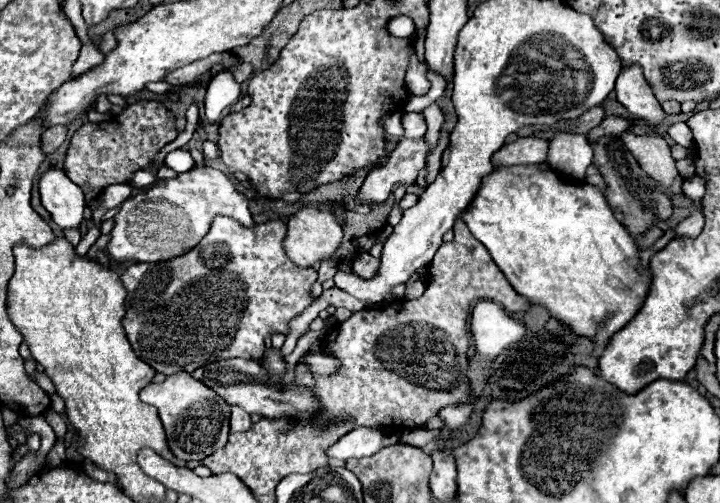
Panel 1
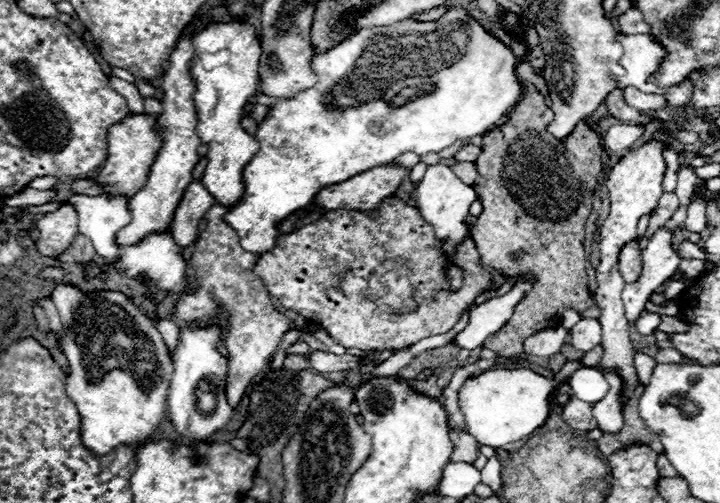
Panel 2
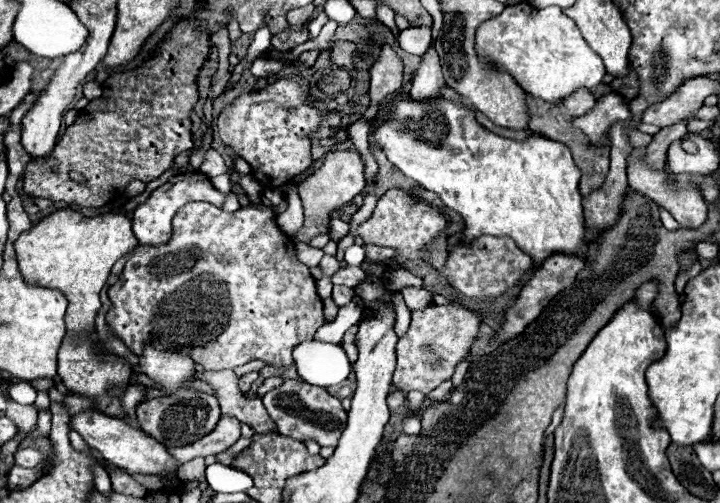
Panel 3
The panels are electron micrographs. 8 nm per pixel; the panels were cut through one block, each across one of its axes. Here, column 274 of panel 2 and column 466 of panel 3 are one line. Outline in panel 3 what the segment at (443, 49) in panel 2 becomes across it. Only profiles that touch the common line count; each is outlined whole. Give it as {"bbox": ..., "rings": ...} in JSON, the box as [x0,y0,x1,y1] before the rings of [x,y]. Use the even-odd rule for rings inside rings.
{"bbox":[372,96,588,262],"rings":[[[410,96],[392,102],[390,118],[372,128],[372,140],[400,172],[414,178],[422,188],[438,194],[448,208],[464,218],[464,242],[484,234],[510,236],[520,250],[532,256],[534,262],[544,262],[554,252],[584,254],[588,250],[588,244],[584,242],[582,196],[578,192],[580,170],[562,142],[542,138],[540,134],[530,134],[526,140],[504,138],[486,130],[476,120],[474,110],[460,100],[432,98],[418,102]]]}

